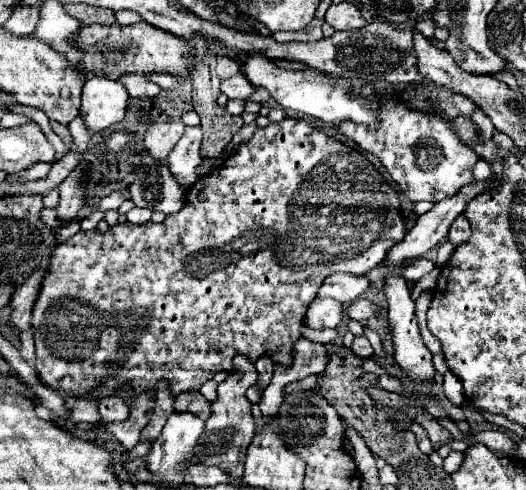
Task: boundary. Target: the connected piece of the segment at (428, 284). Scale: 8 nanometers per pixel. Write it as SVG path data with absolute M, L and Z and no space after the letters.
M432 272L426 275L422 281L418 281L418 285L414 285L414 289L412 289L412 299L416 299L424 289L434 289L436 287L438 279L440 277L439 272Z

